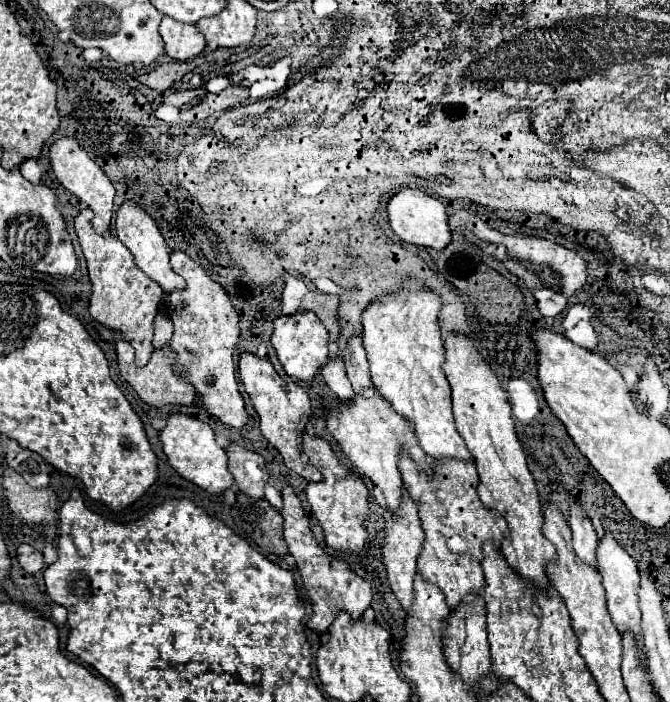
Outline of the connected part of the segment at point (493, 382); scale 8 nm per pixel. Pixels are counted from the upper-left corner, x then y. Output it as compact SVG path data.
M447 335L443 371L453 391L453 415L457 431L477 463L479 498L507 522L509 533L501 541L501 551L509 565L519 571L519 575L525 575L525 579L535 583L537 587L547 587L549 579L545 573L545 565L555 557L555 547L541 533L543 515L539 493L527 467L527 457L515 433L507 395L501 389L495 371L487 365L487 361L481 359L477 343L469 335Z

